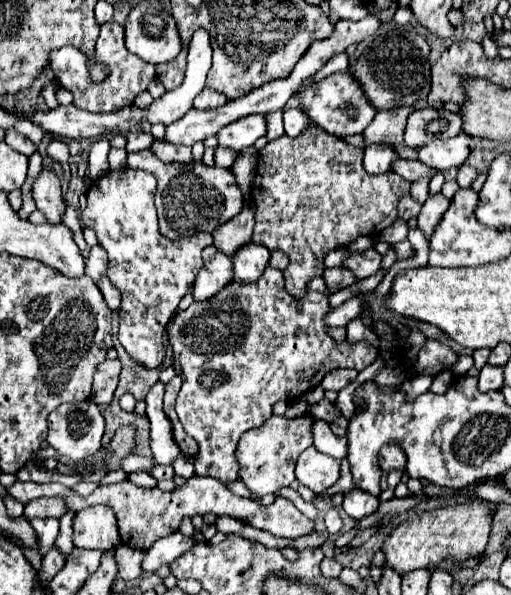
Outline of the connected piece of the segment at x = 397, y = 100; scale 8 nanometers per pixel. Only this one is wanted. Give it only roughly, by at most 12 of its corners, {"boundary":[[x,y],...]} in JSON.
{"boundary":[[379,34],[349,70],[375,108],[429,92],[429,44]]}

